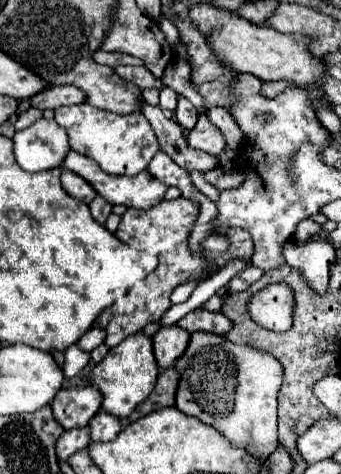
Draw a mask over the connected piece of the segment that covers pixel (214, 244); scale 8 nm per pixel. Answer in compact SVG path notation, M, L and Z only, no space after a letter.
M212 235L210 239L204 241L204 249L206 251L226 251L228 249L228 241L222 235Z

